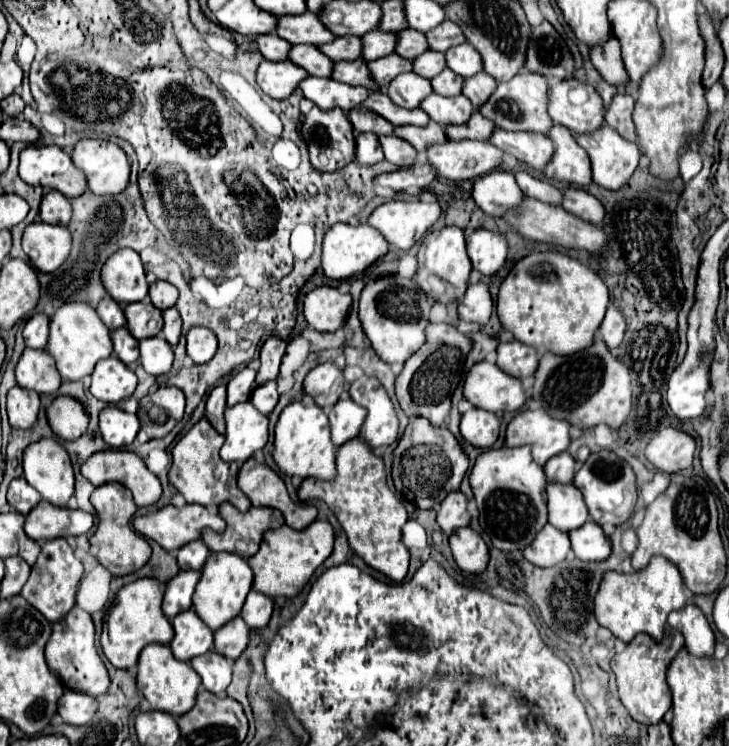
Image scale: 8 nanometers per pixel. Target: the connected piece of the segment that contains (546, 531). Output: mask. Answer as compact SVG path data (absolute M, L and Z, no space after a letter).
M550 523L538 531L536 539L524 549L524 557L538 567L554 567L564 559L576 557L568 532L554 529Z

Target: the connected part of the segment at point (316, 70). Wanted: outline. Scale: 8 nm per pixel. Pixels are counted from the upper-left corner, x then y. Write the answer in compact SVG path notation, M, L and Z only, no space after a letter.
M292 45L290 47L290 53L288 53L288 59L306 69L308 75L316 75L316 77L330 77L330 69L332 69L332 61L322 55L318 51L318 47L314 45Z

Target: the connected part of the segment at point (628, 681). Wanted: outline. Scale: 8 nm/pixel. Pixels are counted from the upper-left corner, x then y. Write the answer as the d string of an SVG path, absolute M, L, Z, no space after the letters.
M666 629L666 635L660 643L654 641L652 637L648 637L646 633L640 633L628 643L626 651L614 655L610 665L616 675L620 701L628 709L628 713L634 721L638 721L642 725L658 725L662 721L664 713L672 707L670 689L666 683L666 669L682 647L684 647L682 635L674 629Z

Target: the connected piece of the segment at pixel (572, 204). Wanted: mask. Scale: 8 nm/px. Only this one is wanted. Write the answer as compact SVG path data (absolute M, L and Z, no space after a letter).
M564 187L562 191L564 199L562 199L562 207L570 213L574 213L576 217L588 221L588 223L594 223L594 225L600 225L602 219L604 219L604 207L602 203L586 193L584 189L576 189L576 187Z

